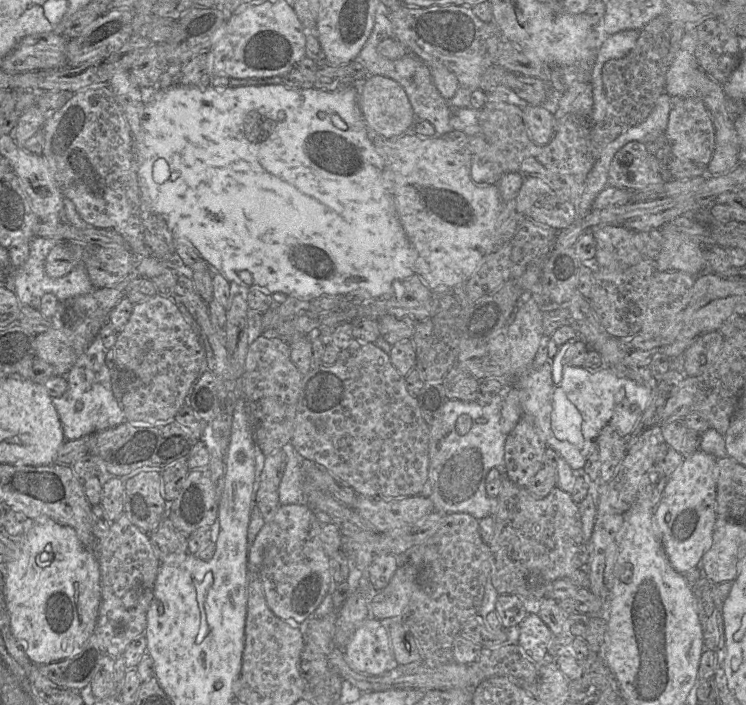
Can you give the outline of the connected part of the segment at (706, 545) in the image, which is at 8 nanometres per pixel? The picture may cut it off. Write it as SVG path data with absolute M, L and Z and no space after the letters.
M697 450L685 455L680 466L669 476L654 519L665 554L678 573L695 568L710 548L717 520L716 458Z

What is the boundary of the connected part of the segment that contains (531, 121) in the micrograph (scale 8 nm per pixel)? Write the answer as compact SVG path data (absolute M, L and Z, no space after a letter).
M532 105L522 107L522 112L530 139L537 145L548 144L556 131L554 115L542 106Z

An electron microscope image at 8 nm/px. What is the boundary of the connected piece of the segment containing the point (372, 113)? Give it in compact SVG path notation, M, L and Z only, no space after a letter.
M370 75L359 93L359 108L366 125L383 138L397 138L412 129L417 120L403 87L381 75Z

